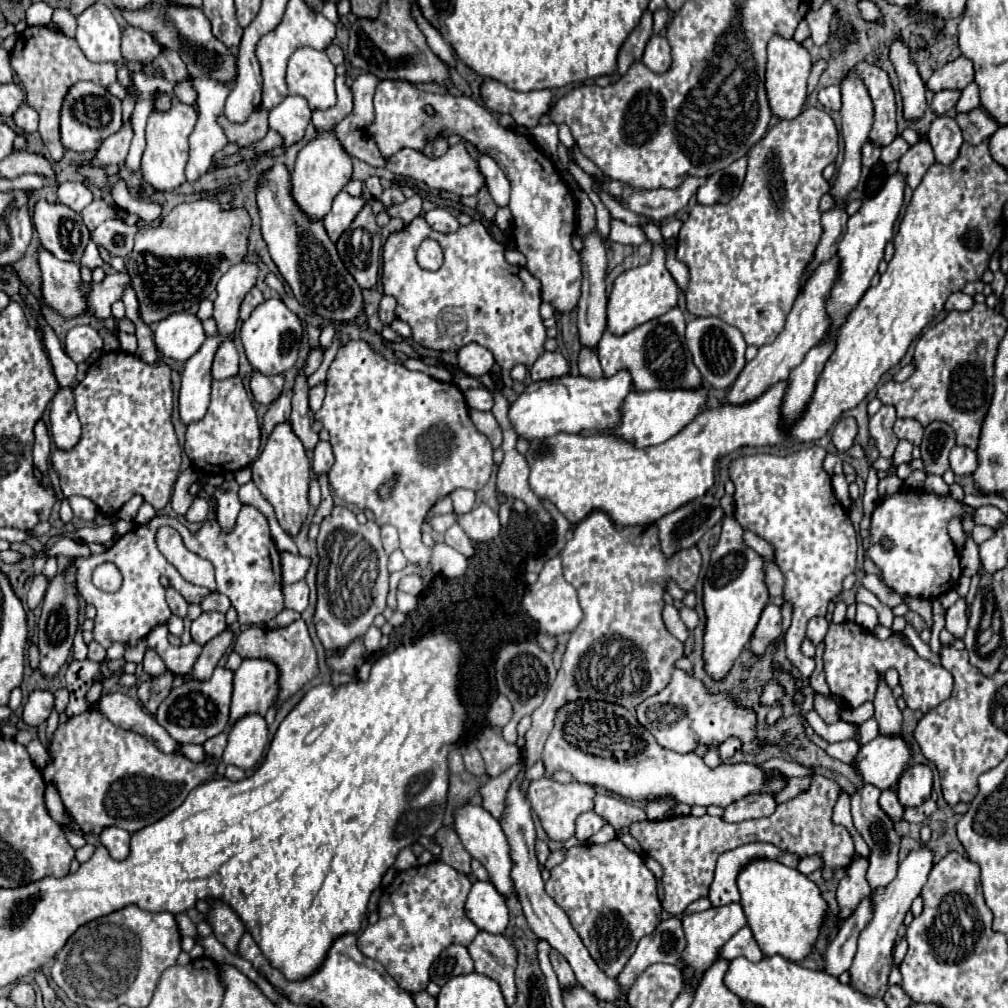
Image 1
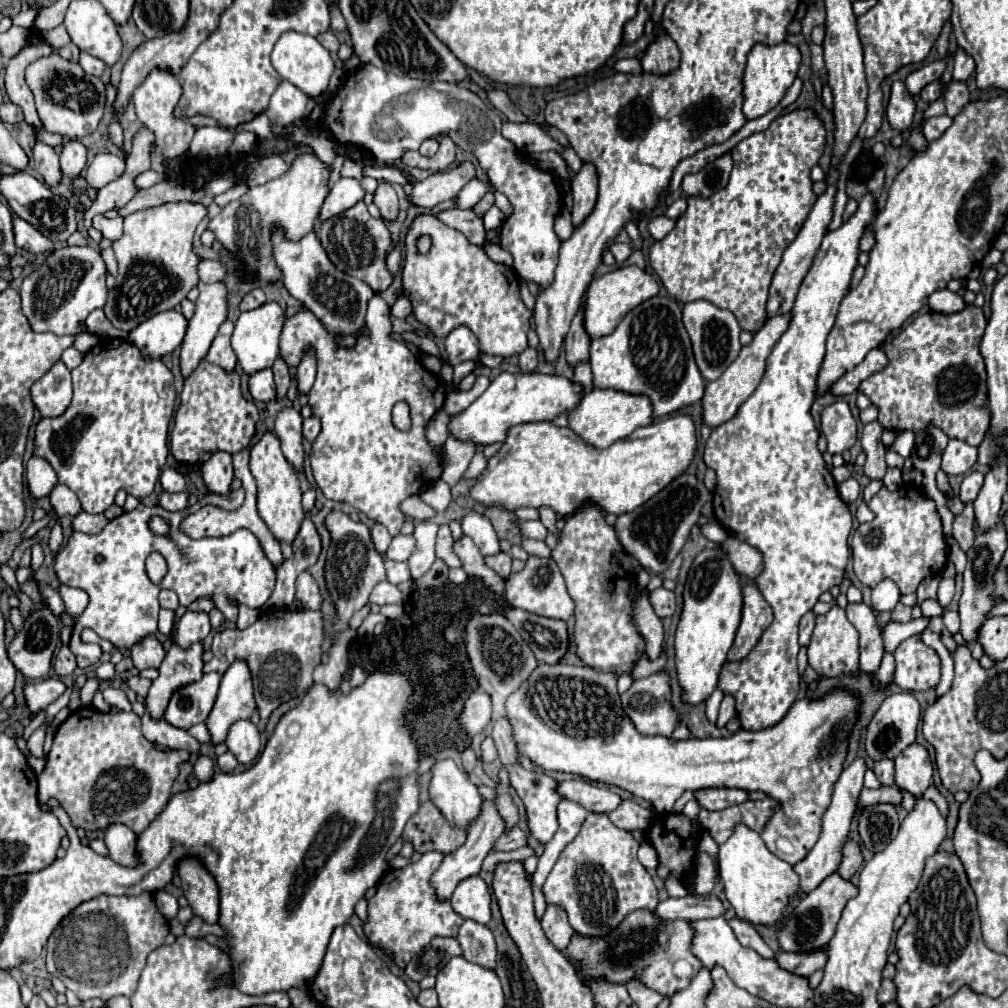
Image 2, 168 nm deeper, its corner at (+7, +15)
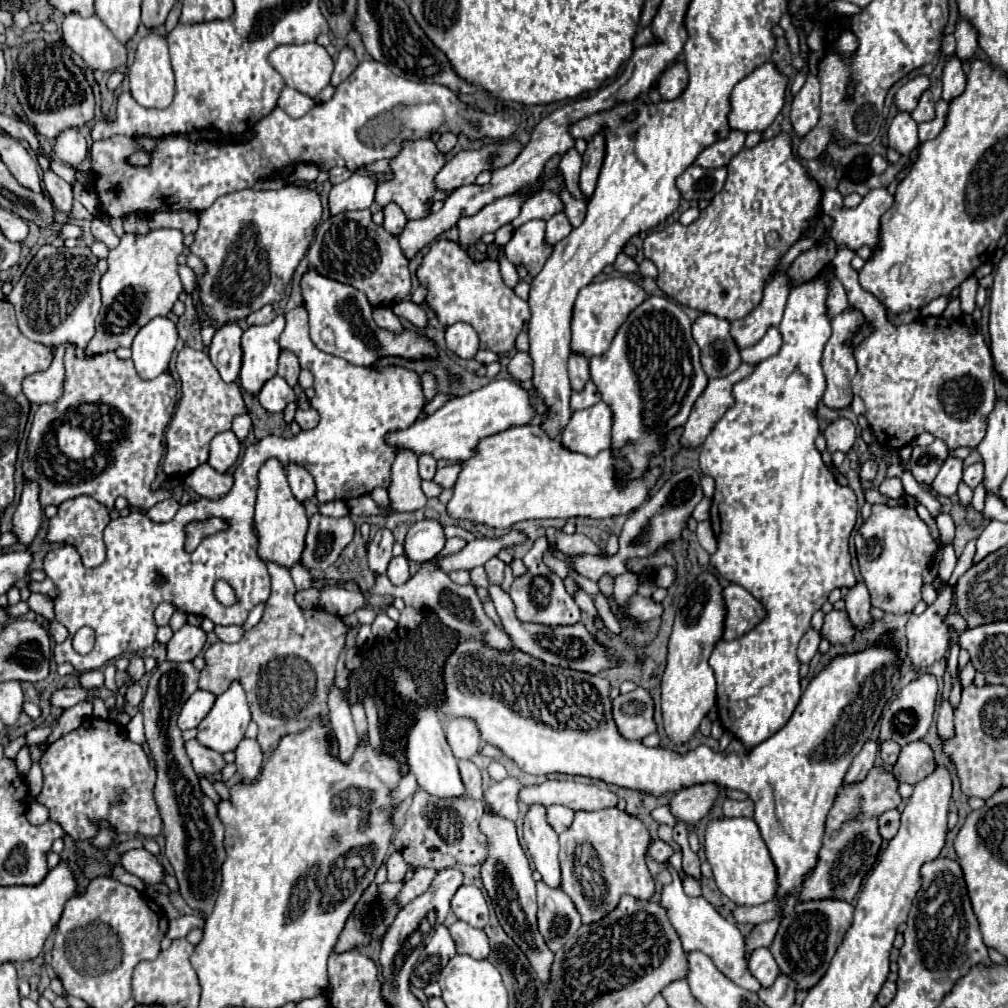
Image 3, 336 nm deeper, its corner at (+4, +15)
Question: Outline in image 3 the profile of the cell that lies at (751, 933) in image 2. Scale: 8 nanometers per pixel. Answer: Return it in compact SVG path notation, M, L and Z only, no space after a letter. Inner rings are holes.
M756 948L750 954L750 968L752 974L760 980L760 984L766 988L768 984L772 984L772 980L776 980L778 976L778 964L770 952L770 948Z

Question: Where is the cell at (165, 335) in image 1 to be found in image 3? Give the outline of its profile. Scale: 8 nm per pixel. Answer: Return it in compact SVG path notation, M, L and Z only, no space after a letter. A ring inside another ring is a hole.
M170 318L150 320L132 342L132 360L140 376L146 380L162 374L172 358L172 352L178 342L176 322Z

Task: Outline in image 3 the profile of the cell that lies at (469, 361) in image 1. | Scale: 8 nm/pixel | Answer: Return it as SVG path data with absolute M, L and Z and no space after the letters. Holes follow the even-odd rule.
M458 322L446 328L446 346L460 358L474 358L478 352L478 336L470 324Z

